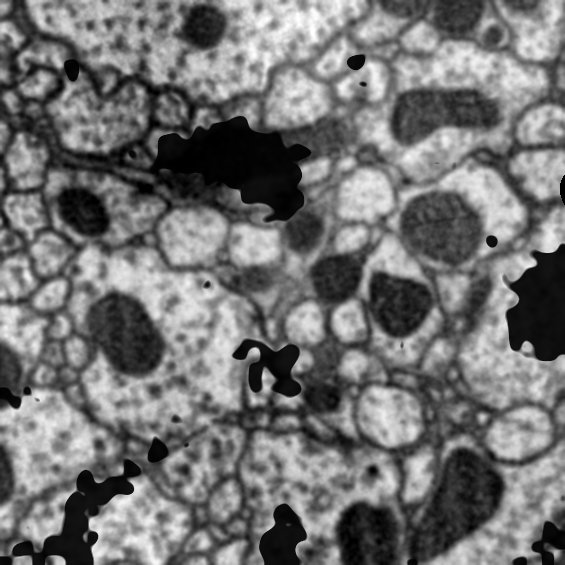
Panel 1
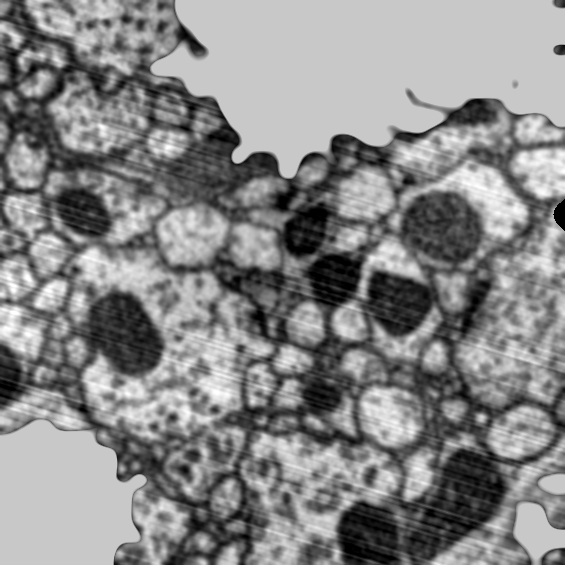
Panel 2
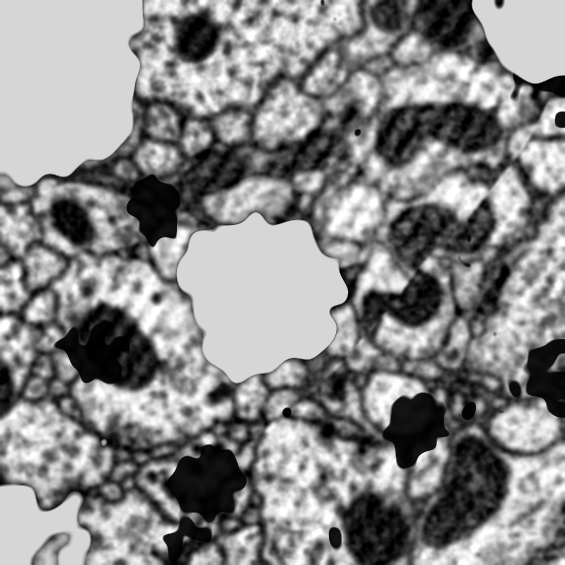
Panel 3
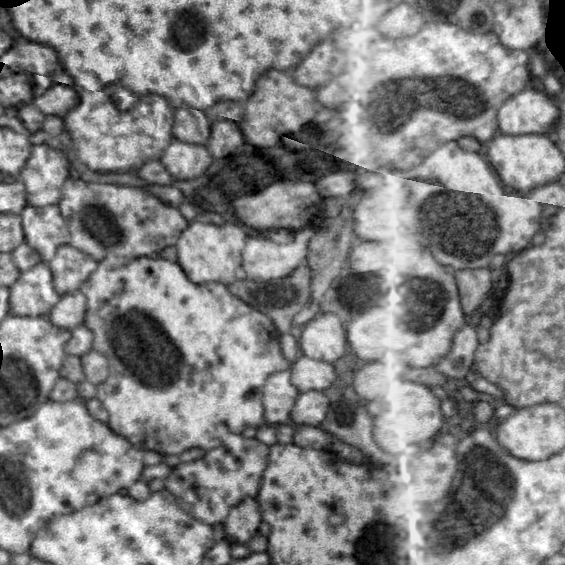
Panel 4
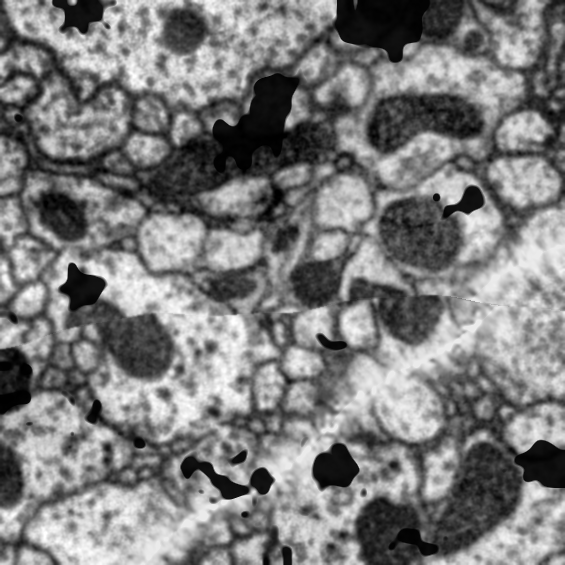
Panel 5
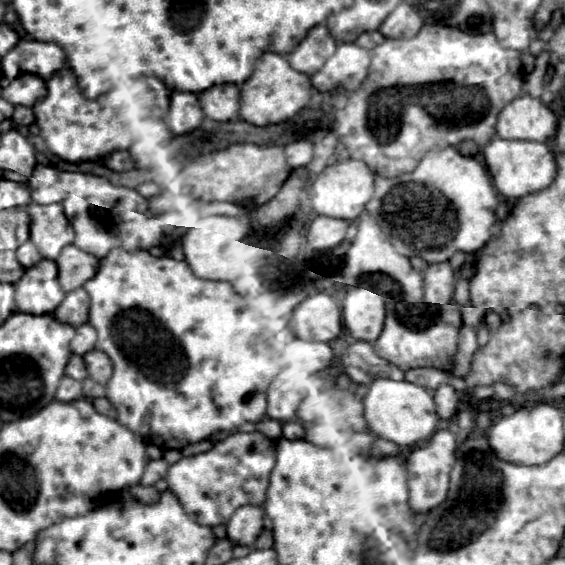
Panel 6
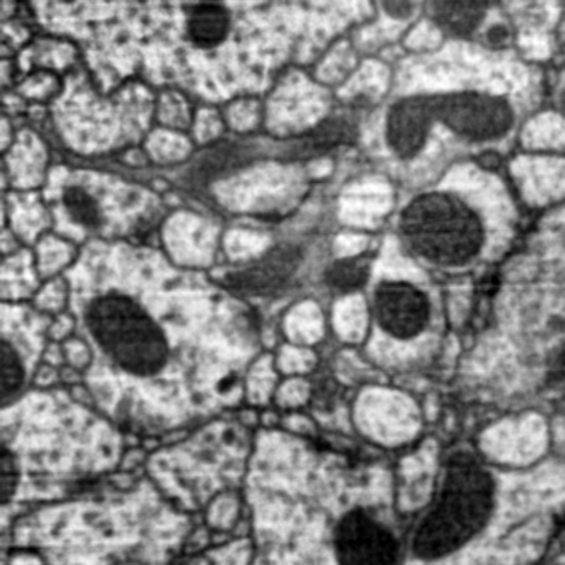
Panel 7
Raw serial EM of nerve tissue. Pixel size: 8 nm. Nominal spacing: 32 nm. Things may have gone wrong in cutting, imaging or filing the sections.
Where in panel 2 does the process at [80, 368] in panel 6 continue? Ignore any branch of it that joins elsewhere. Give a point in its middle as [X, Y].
[53, 354]

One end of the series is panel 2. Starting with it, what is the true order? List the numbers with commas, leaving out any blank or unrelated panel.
2, 1, 5, 4, 3, 7, 6

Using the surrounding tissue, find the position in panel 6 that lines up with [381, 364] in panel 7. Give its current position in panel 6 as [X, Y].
[395, 360]

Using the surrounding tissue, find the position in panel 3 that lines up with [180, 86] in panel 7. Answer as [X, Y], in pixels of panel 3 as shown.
[170, 99]

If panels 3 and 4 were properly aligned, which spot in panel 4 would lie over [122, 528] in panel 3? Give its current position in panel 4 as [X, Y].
[151, 530]

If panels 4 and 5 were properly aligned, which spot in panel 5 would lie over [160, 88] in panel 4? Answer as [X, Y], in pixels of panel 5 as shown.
[157, 88]

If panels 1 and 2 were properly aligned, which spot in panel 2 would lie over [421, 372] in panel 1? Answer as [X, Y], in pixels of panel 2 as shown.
[421, 372]

